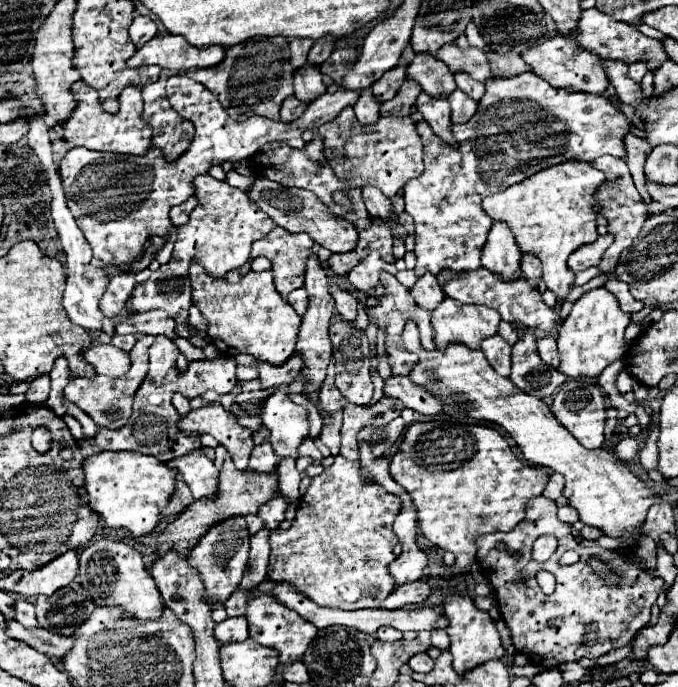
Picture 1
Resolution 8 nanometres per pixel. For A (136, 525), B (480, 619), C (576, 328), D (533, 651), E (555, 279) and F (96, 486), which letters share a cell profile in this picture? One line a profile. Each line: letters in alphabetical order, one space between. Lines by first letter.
A F
B
C
D
E

